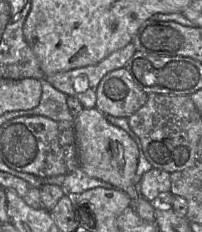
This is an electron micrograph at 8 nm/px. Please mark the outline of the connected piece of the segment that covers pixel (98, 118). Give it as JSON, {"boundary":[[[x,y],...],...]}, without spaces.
{"boundary":[[[83,108],[73,121],[79,158],[79,168],[90,177],[107,182],[126,192],[134,201],[139,195],[134,176],[138,150],[134,140],[121,128],[112,125],[96,108]]]}

